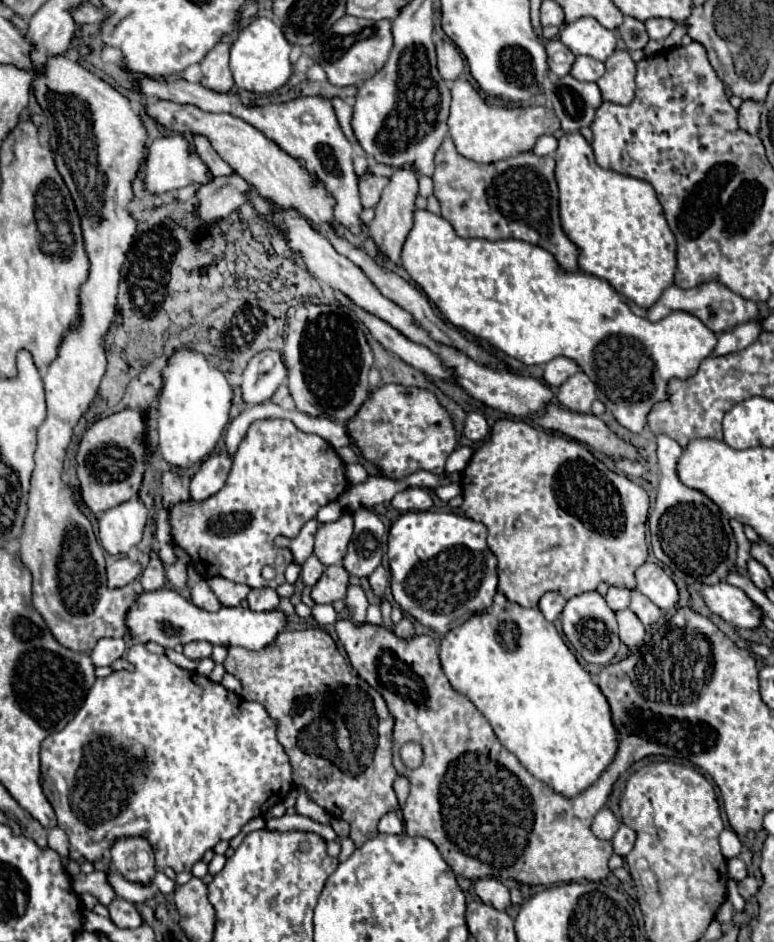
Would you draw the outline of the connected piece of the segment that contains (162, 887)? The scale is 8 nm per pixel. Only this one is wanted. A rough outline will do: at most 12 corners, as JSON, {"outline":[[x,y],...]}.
{"outline":[[156,872],[152,882],[162,894],[174,890],[174,882],[162,872]]}

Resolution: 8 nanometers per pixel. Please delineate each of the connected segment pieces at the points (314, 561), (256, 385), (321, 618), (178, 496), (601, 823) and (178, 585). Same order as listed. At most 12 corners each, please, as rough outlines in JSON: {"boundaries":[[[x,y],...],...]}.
{"boundaries":[[[316,554],[302,564],[302,582],[314,586],[324,572]],[[278,350],[258,352],[242,374],[248,404],[268,400],[288,370]],[[316,604],[312,616],[320,626],[338,620],[334,606]],[[174,470],[162,474],[164,508],[190,498]],[[602,808],[592,824],[600,840],[612,840],[620,822]],[[174,548],[178,562],[168,566],[166,578],[176,590],[188,584],[188,554]]]}

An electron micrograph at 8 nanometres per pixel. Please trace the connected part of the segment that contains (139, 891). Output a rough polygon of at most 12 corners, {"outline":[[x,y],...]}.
{"outline":[[108,872],[108,882],[120,898],[144,902],[154,896],[146,886],[126,882]]}

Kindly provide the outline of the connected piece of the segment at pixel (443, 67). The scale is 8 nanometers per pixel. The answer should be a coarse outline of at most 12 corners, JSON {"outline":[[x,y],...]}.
{"outline":[[450,40],[438,42],[440,76],[460,78],[464,72],[458,48]]}

